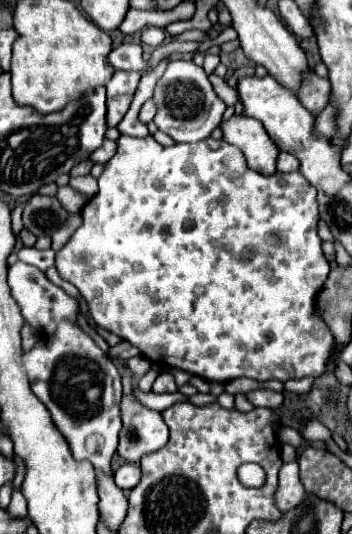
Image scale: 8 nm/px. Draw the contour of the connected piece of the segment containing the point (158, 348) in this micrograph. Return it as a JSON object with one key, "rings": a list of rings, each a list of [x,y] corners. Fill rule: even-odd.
{"rings":[[[121,135],[117,139],[117,153],[107,163],[105,171],[99,177],[99,191],[95,197],[87,201],[83,207],[83,223],[73,233],[73,237],[67,241],[67,245],[57,253],[55,267],[63,279],[73,283],[83,299],[89,305],[89,313],[93,321],[119,335],[121,339],[135,345],[143,357],[147,357],[153,363],[165,363],[165,367],[181,369],[187,373],[193,373],[197,377],[203,377],[207,381],[231,381],[237,377],[251,377],[257,381],[289,381],[289,379],[301,379],[303,377],[319,377],[325,371],[325,363],[333,349],[333,335],[323,323],[323,319],[313,313],[313,301],[317,291],[323,287],[323,281],[329,275],[329,263],[321,251],[321,239],[317,235],[317,201],[313,185],[307,183],[307,179],[299,173],[273,173],[273,175],[261,175],[253,169],[249,169],[243,153],[225,143],[209,139],[197,141],[197,143],[175,143],[171,147],[159,145],[151,135],[145,139]]]}

